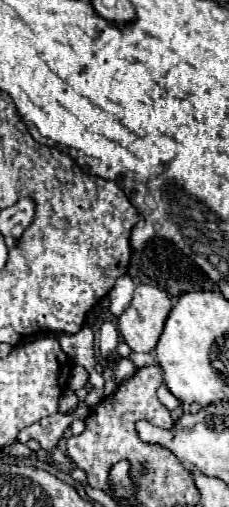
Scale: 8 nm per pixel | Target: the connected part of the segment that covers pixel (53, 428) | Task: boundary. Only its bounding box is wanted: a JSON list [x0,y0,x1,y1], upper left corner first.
[17,404,89,450]

